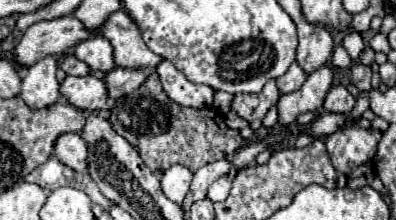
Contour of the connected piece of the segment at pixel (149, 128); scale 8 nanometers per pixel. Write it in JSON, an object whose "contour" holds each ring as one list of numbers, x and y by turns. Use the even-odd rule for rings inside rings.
{"contour":[[156,71,146,77,140,89,116,101,110,111,110,123,112,129,120,133,120,137,138,149,142,161,154,173,166,171,174,163,184,165,194,173,212,161,230,157,244,143,238,131,226,127,224,117,216,109,192,109,170,101,160,85]]}

